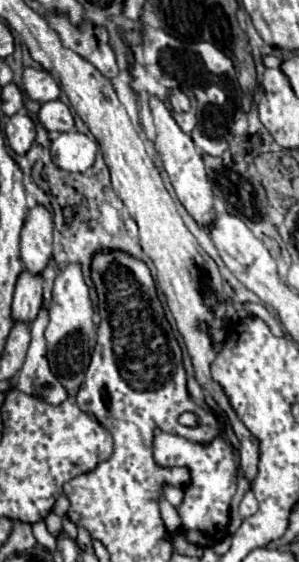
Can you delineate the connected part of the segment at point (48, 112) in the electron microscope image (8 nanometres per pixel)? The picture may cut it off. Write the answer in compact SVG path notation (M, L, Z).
M58 99L42 103L38 119L40 119L40 123L48 131L60 131L60 133L64 133L64 131L72 131L74 129L74 119L72 119L70 109L62 101L58 101Z

